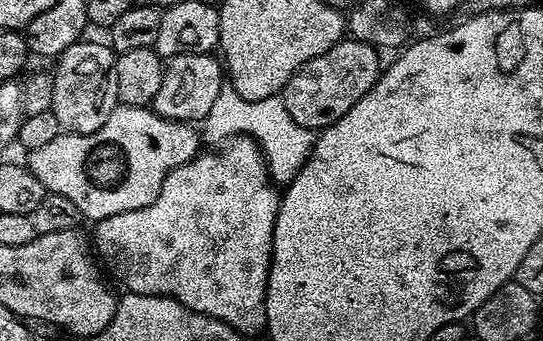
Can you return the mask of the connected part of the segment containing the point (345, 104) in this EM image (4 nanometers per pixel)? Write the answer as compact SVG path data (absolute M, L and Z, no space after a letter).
M341 40L334 44L334 48L322 52L322 56L314 56L305 66L298 68L282 91L286 112L294 116L294 124L319 132L346 116L346 112L350 112L350 108L354 108L354 104L358 104L380 78L382 65L376 54L379 54L377 47L370 44Z

